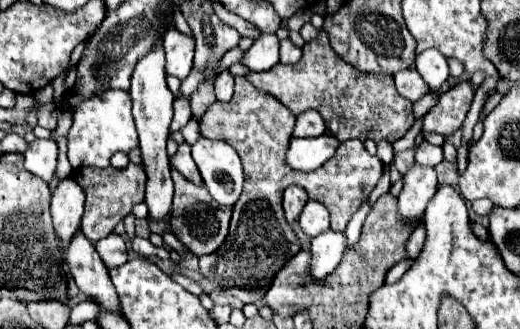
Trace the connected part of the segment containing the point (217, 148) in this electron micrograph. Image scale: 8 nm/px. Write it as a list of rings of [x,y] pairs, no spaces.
[[[198,137],[198,141],[192,145],[192,157],[210,195],[220,205],[234,205],[242,193],[244,183],[238,153],[224,141]]]

